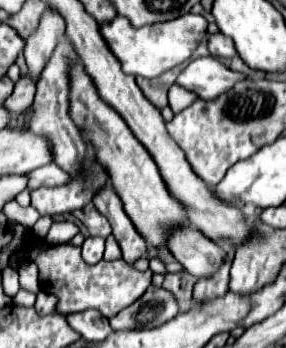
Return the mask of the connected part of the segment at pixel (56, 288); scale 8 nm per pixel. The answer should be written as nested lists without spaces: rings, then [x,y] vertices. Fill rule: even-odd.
[[[33,230],[25,234],[25,260],[37,264],[39,270],[39,284],[41,290],[57,296],[55,314],[69,316],[81,310],[95,308],[105,318],[113,318],[119,310],[133,304],[143,292],[151,286],[151,270],[135,270],[131,264],[121,260],[101,260],[93,266],[85,264],[81,258],[81,248],[73,244],[41,244]]]

